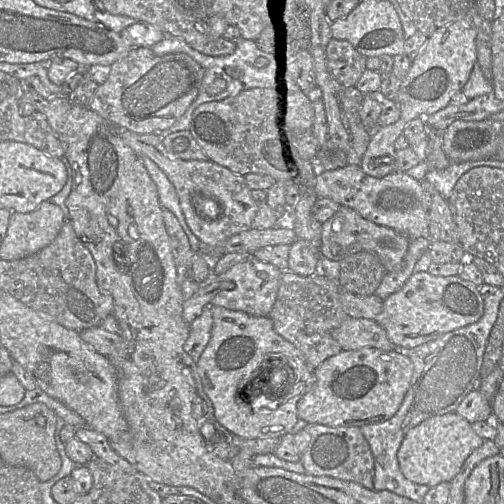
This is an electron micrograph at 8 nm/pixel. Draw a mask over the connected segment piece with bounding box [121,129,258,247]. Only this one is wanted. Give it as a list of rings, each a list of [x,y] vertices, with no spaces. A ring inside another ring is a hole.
[[[124,129],[123,141],[138,155],[153,160],[175,187],[185,221],[205,247],[215,247],[229,237],[252,228],[258,203],[251,196],[244,176],[209,160],[181,160],[167,152],[160,134],[138,134]]]

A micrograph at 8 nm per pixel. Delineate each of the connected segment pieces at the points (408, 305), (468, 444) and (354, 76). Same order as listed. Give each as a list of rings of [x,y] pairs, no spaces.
[[[428,271],[414,272],[404,285],[383,302],[383,309],[376,318],[386,331],[388,339],[396,349],[408,351],[434,340],[445,333],[477,322],[483,315],[484,302],[479,289],[473,283],[456,276],[437,276]]]
[[[451,412],[431,417],[409,430],[399,447],[397,460],[406,479],[431,488],[442,482],[450,483],[468,456],[483,442],[484,439],[474,433],[469,422]]]
[[[332,38],[327,48],[327,64],[333,77],[344,86],[355,86],[367,69],[367,58],[348,41]]]

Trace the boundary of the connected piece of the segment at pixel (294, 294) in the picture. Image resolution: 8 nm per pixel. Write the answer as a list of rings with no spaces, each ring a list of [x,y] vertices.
[[[289,270],[282,271],[277,297],[269,317],[276,333],[300,350],[312,369],[342,351],[330,333],[348,315],[340,303],[337,282],[322,273],[300,276]]]

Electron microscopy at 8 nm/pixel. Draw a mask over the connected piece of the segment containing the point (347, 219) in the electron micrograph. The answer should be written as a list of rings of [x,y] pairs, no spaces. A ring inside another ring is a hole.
[[[341,205],[331,218],[321,224],[319,255],[321,258],[339,261],[348,255],[367,251],[379,258],[386,272],[395,272],[404,264],[410,241],[396,230],[367,220],[354,209]]]

